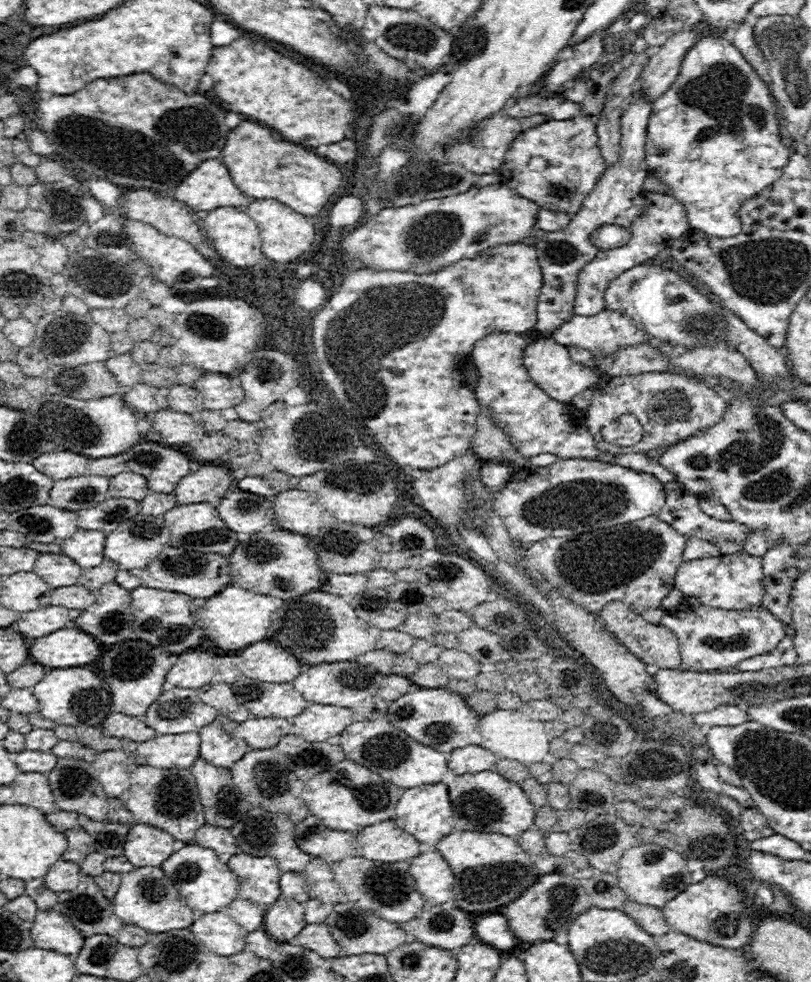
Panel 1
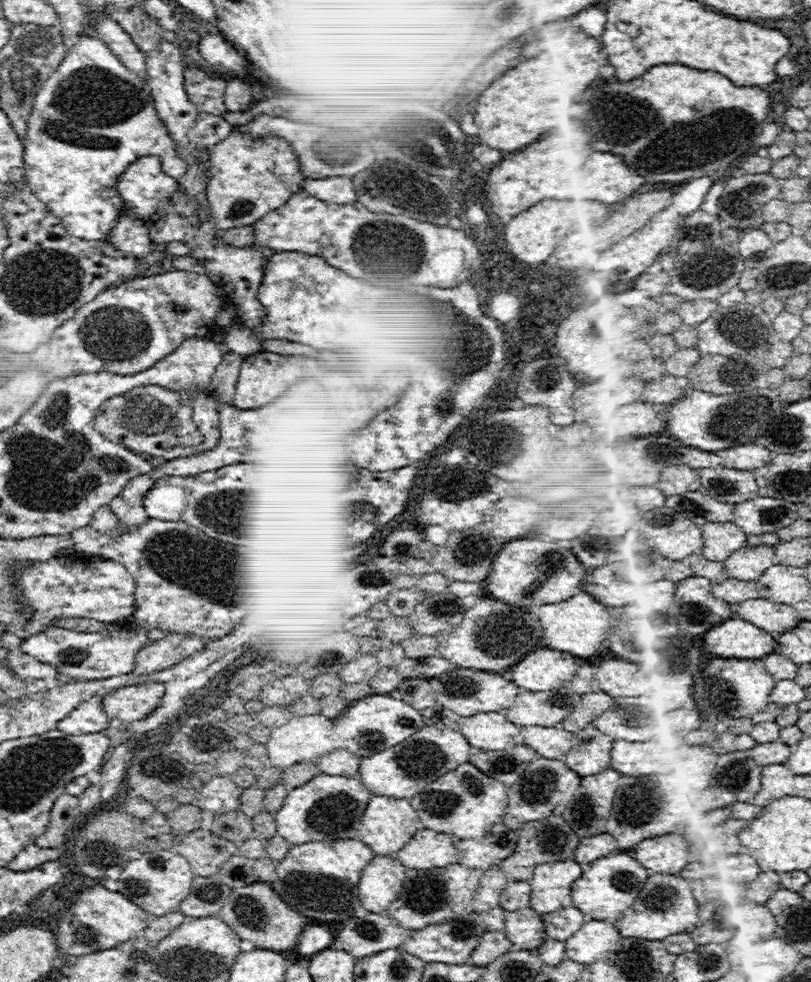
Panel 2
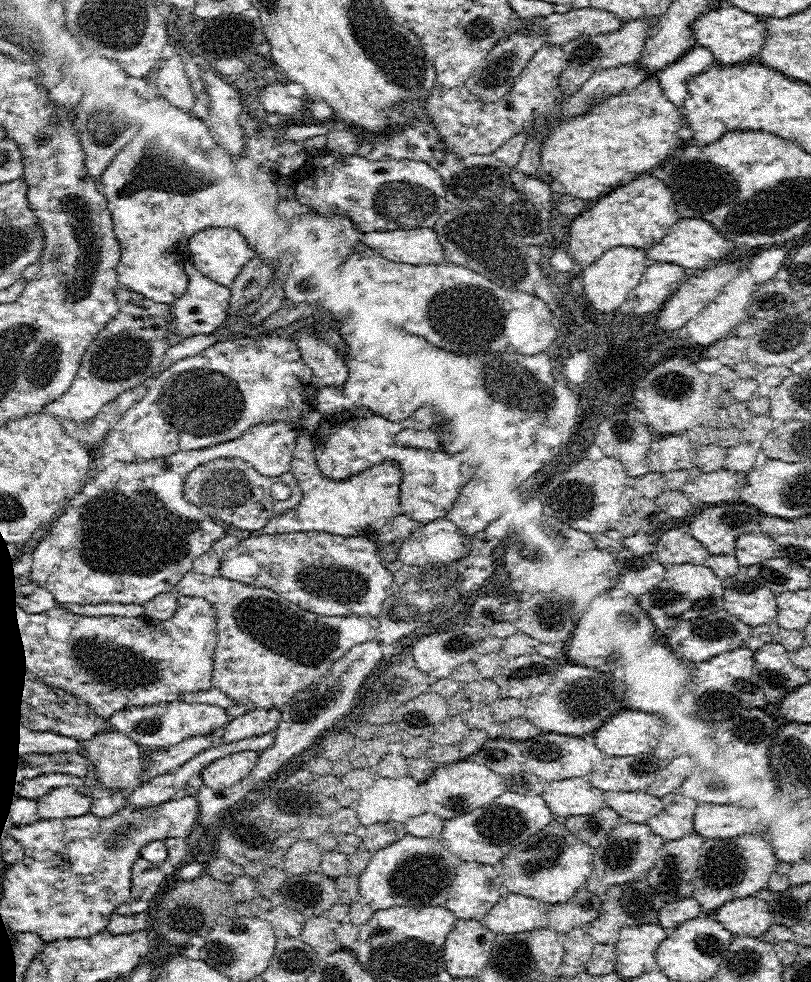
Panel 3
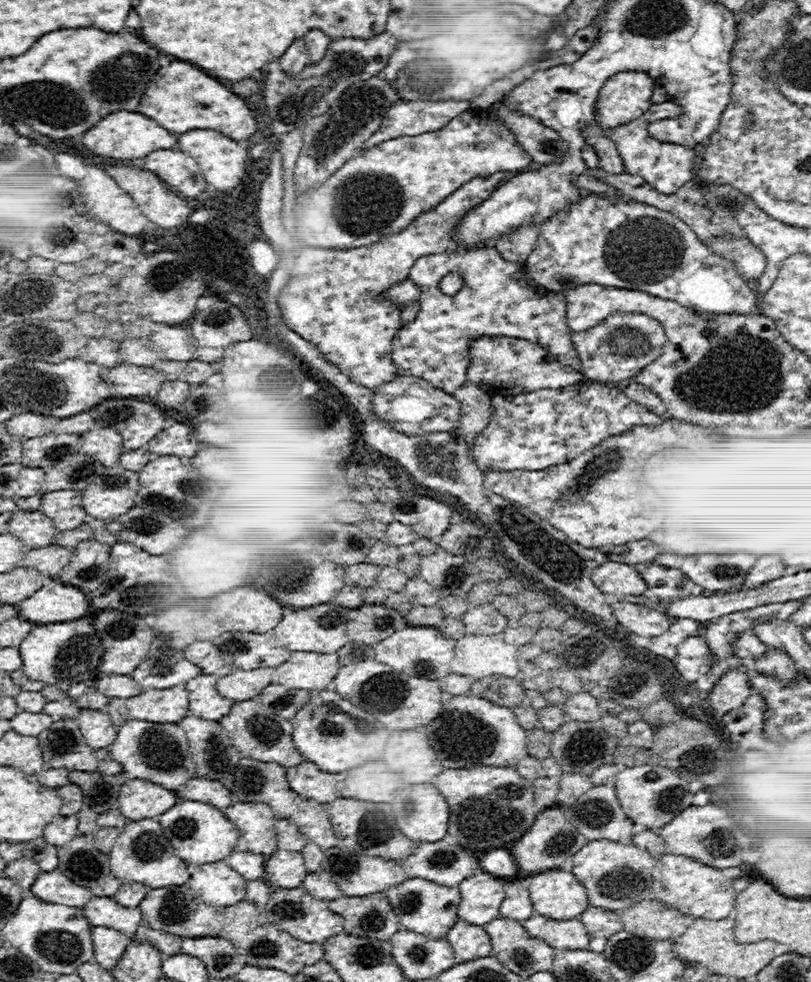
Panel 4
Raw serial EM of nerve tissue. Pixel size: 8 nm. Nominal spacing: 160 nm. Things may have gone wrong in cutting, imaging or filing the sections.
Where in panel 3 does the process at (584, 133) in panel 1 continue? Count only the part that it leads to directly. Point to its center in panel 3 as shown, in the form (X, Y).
(320, 245)

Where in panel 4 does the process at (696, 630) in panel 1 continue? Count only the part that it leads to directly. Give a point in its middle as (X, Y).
(711, 572)

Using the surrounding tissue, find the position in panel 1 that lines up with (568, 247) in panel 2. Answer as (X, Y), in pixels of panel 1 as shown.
(247, 240)

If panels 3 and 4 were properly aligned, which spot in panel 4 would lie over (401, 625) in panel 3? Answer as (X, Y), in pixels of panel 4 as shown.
(464, 485)

